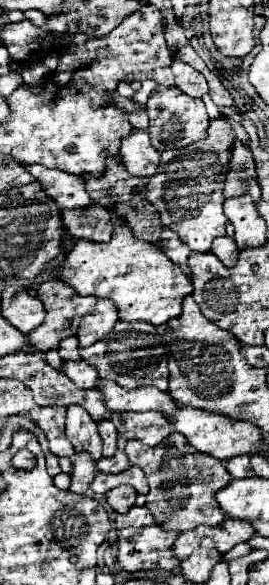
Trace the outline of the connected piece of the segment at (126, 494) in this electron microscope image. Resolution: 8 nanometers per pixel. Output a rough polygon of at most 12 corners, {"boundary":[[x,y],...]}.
{"boundary":[[130,485],[106,493],[106,501],[116,513],[134,507],[136,493]]}

